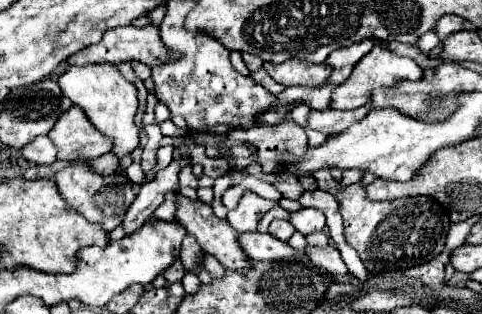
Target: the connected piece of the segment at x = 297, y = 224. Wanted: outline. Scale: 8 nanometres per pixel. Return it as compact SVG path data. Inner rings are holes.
M301 209L297 213L291 213L289 221L303 235L319 233L325 229L325 215L319 209Z

